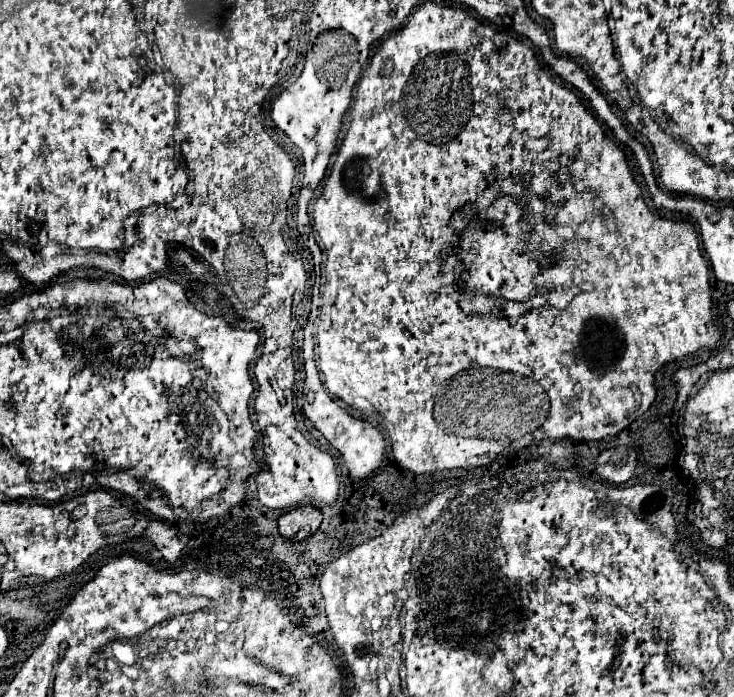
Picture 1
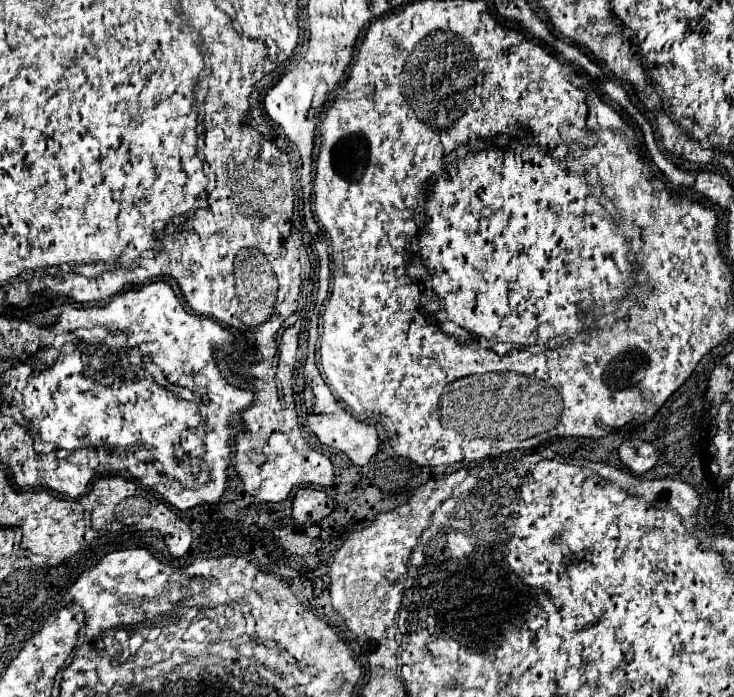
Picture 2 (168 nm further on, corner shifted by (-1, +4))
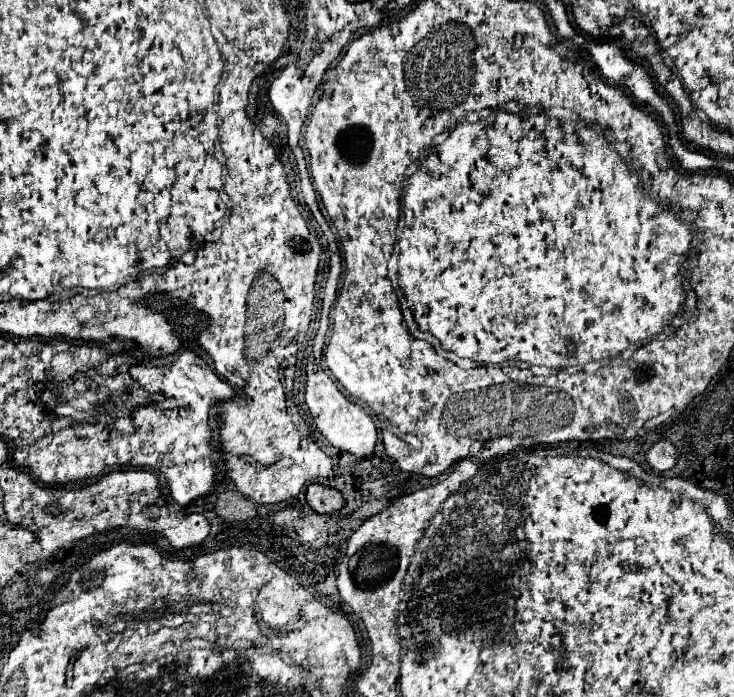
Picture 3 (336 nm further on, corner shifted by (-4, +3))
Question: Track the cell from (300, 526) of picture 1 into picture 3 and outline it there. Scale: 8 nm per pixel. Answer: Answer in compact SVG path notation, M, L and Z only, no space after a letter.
M310 484L306 492L306 502L318 514L332 514L344 506L344 498L338 490L324 484Z

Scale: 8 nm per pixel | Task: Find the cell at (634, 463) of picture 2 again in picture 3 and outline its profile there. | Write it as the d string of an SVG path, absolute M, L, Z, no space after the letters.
M662 440L658 444L654 444L648 454L646 454L646 460L648 464L654 468L654 470L670 470L674 464L676 464L676 458L678 458L678 452L676 452L676 446L670 444L668 440Z

